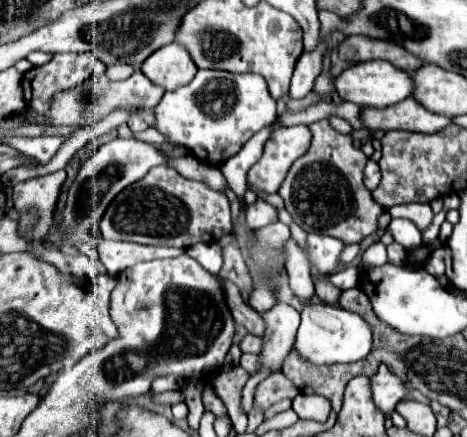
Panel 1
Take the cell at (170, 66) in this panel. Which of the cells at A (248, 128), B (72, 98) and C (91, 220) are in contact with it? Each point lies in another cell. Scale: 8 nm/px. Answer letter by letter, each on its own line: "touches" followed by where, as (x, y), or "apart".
A: touches (184, 84)
B: touches (152, 81)
C: apart

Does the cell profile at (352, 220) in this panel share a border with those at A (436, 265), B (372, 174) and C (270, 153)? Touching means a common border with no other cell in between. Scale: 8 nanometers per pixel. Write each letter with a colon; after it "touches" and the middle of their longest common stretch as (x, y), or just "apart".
A: apart
B: touches (363, 177)
C: touches (298, 158)

